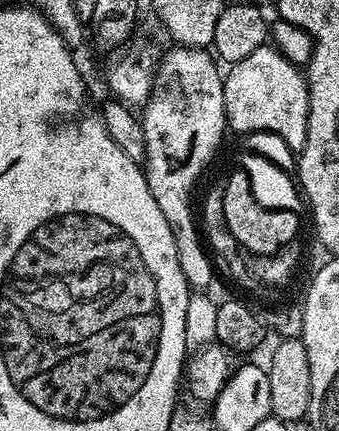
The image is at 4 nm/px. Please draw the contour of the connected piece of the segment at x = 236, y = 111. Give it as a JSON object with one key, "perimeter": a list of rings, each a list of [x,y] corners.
{"perimeter":[[[272,44],[260,45],[247,59],[234,61],[224,74],[225,119],[230,130],[246,135],[255,131],[268,130],[279,134],[293,149],[305,144],[305,127],[309,118],[309,86],[302,70],[292,65]]]}

